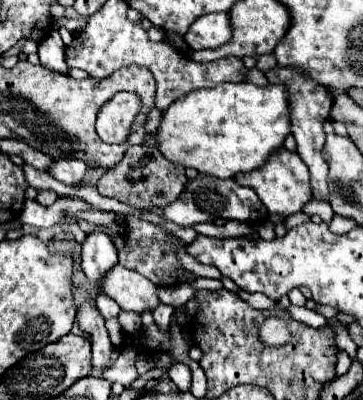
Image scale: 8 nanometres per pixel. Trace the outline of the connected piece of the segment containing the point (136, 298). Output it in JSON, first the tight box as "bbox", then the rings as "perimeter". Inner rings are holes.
{"bbox":[103,265,161,315],"perimeter":[[[117,265],[111,273],[107,273],[107,281],[103,281],[103,293],[109,295],[123,311],[133,311],[139,315],[145,311],[155,311],[155,307],[161,305],[161,299],[157,297],[157,285],[151,285],[147,277],[123,265]]]}

